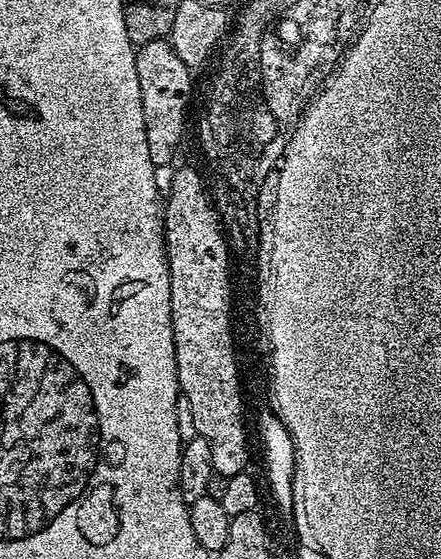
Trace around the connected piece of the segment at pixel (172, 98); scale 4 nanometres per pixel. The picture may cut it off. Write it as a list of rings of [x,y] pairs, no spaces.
[[[168,39],[139,44],[136,52],[138,89],[142,89],[142,113],[146,121],[146,145],[150,145],[150,161],[156,166],[173,162],[180,142],[186,136],[184,101],[189,91],[189,73],[182,57],[174,53]]]

